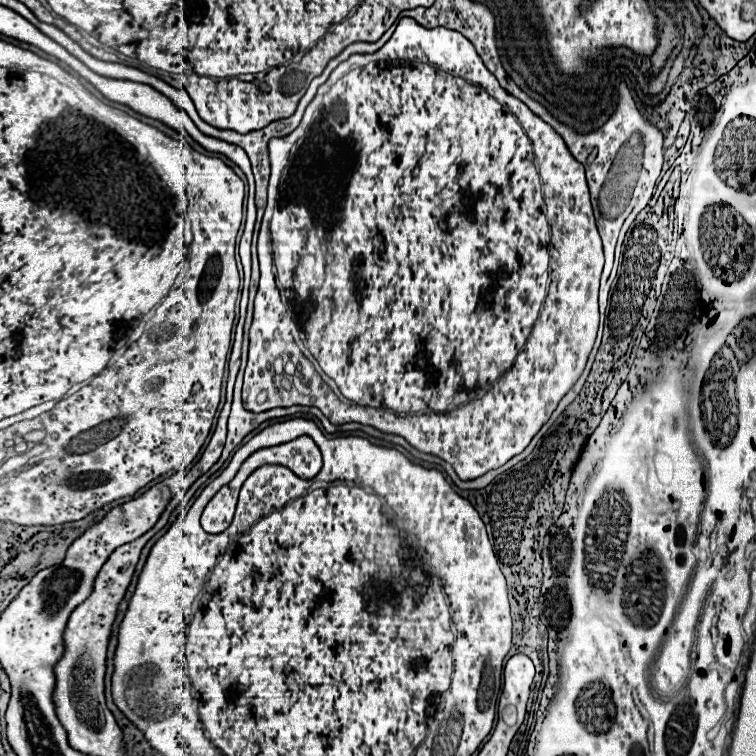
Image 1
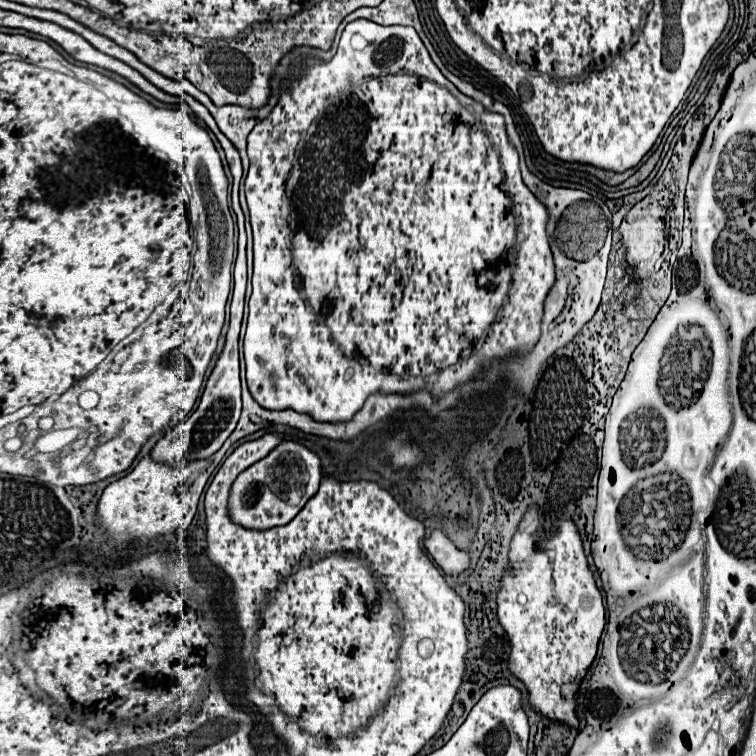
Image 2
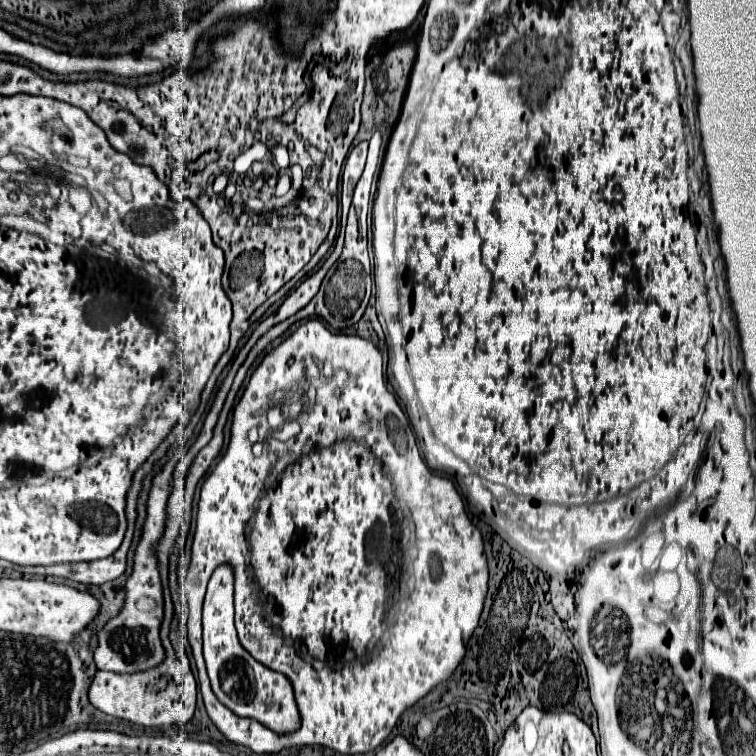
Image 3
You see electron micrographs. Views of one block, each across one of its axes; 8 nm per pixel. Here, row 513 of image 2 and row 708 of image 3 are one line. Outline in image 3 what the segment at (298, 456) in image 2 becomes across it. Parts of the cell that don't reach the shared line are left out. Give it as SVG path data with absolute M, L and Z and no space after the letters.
M220 564L210 582L204 600L204 660L216 698L236 716L254 718L276 734L292 734L300 728L300 712L292 682L264 664L256 662L240 644L234 626L234 568Z

